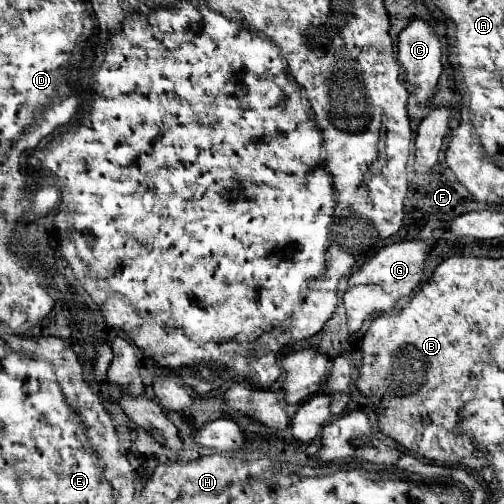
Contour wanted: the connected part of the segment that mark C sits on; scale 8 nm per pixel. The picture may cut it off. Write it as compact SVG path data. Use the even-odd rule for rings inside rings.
M414 17L408 23L408 27L398 35L398 61L404 65L406 79L414 87L414 93L420 103L426 103L434 95L434 87L442 73L440 57L442 57L442 43L440 43L440 37L438 37L432 21Z

